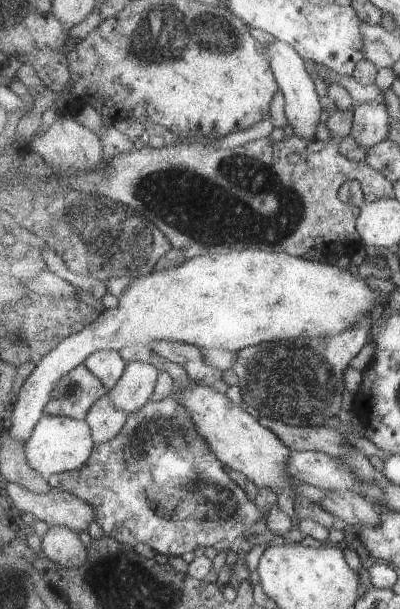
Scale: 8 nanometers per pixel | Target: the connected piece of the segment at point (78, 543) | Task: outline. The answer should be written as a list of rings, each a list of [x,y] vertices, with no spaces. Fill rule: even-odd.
[[[51,526],[43,536],[41,546],[45,557],[62,568],[80,568],[90,556],[80,536],[65,526]]]

